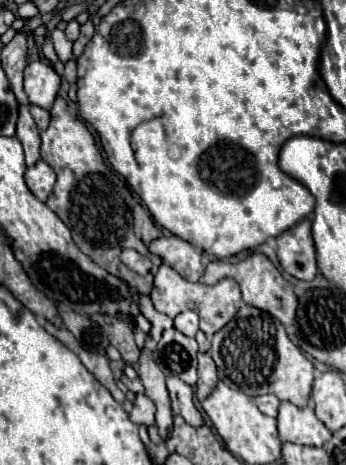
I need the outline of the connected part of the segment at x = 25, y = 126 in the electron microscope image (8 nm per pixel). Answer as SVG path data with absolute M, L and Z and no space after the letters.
M19 105L19 119L17 119L17 139L25 149L25 161L31 167L39 159L39 129L29 113L29 105Z

